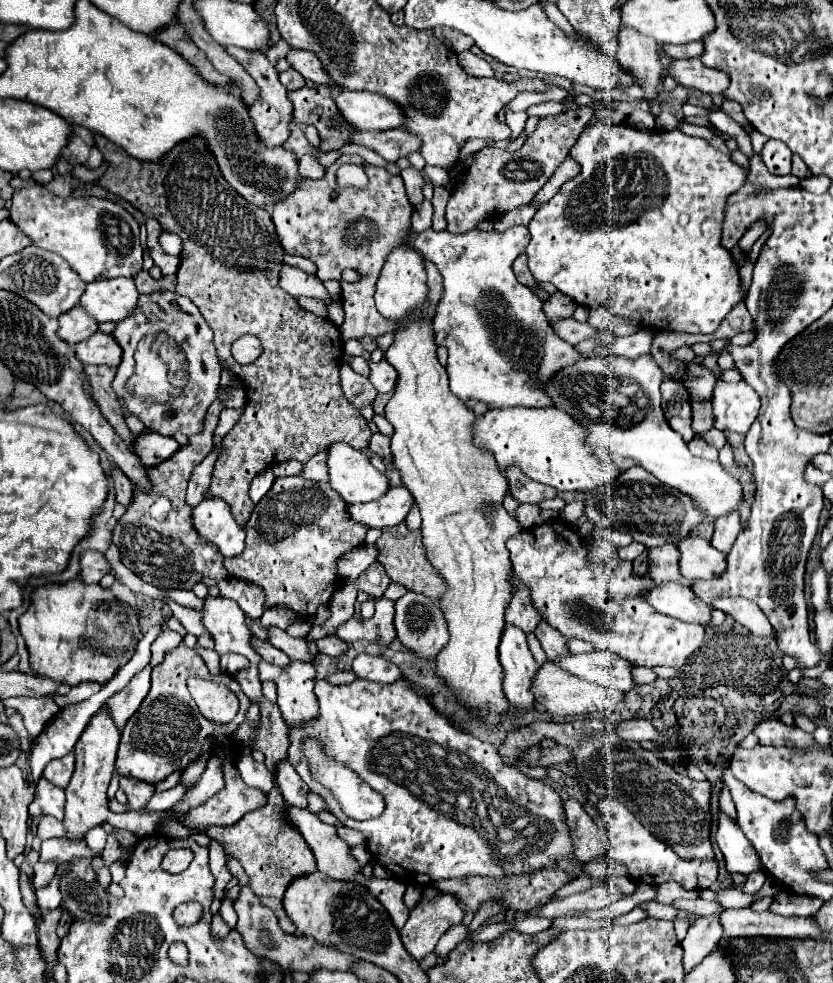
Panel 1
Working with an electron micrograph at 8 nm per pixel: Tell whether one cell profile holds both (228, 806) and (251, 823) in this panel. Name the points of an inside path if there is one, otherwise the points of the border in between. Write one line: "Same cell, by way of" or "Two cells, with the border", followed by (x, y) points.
Two cells, with the border (196, 829), (205, 830), (209, 827), (228, 827), (232, 824), (237, 824), (248, 812), (255, 812), (258, 808), (266, 806), (267, 795)

